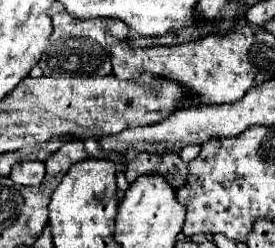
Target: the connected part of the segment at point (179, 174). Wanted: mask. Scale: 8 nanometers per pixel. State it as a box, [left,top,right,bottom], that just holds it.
[125,152,189,188]

